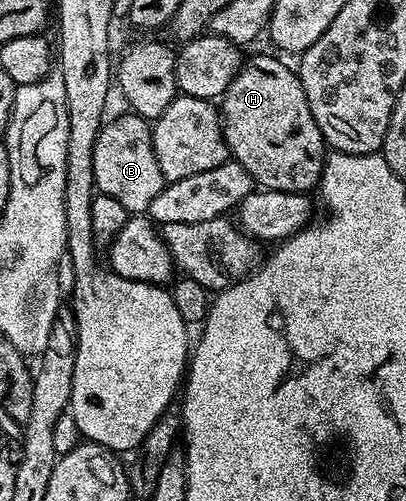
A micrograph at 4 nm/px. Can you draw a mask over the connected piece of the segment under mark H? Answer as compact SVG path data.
M271 54L248 57L223 93L221 117L227 152L249 172L256 187L294 194L311 192L323 172L323 133L309 112L298 73L290 70L282 57Z

